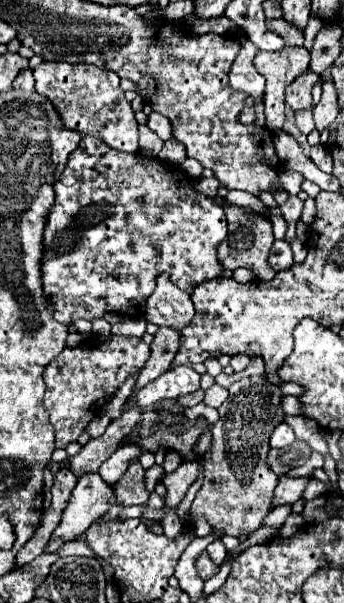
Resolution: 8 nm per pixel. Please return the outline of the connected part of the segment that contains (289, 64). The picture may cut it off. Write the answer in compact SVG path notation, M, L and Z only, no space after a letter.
M284 46L276 52L258 50L254 58L256 70L266 78L264 112L268 130L278 130L284 124L284 90L290 80L308 68L310 54L304 46Z

